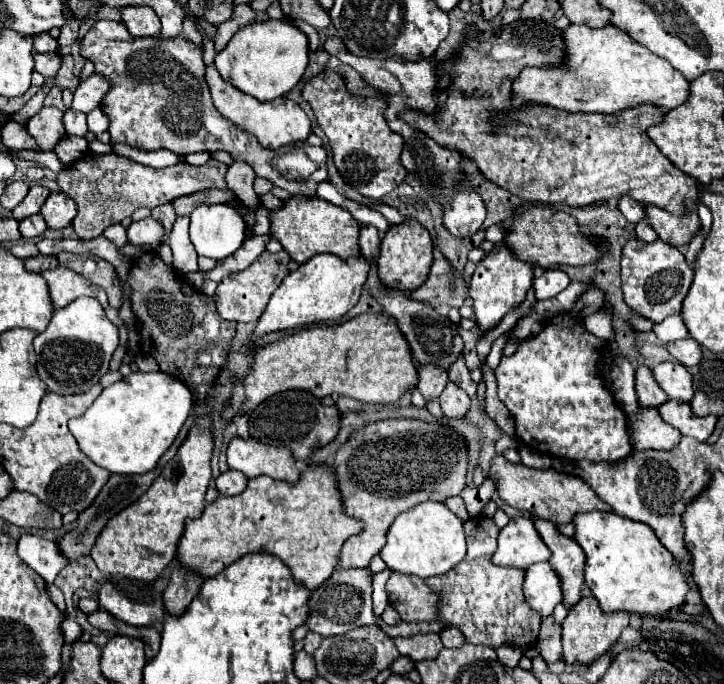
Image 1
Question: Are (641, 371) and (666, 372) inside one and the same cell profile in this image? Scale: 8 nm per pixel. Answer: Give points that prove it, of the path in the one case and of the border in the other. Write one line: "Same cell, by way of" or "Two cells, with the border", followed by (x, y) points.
Two cells, with the border (652, 371), (655, 381), (658, 382), (660, 388), (664, 390), (664, 392), (668, 395), (669, 399)

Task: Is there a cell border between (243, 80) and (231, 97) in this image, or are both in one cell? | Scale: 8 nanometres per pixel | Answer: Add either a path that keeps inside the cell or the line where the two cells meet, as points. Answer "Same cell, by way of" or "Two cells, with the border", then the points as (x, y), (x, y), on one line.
Two cells, with the border (214, 63), (224, 82), (235, 86), (238, 90), (262, 102), (271, 102), (285, 96)

